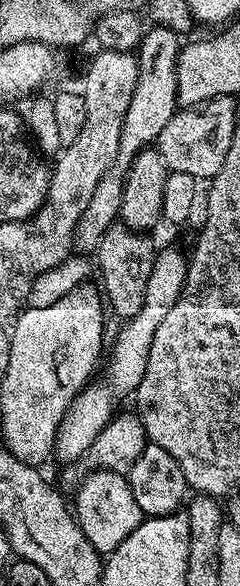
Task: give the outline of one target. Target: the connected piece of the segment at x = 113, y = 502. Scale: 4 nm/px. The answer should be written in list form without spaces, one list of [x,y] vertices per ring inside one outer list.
[[[95,470],[84,475],[81,487],[77,490],[77,506],[75,517],[81,526],[83,536],[91,540],[91,544],[103,556],[113,553],[135,528],[143,521],[139,504],[135,504],[135,496],[131,496],[131,488],[126,475],[116,474],[110,470]]]

